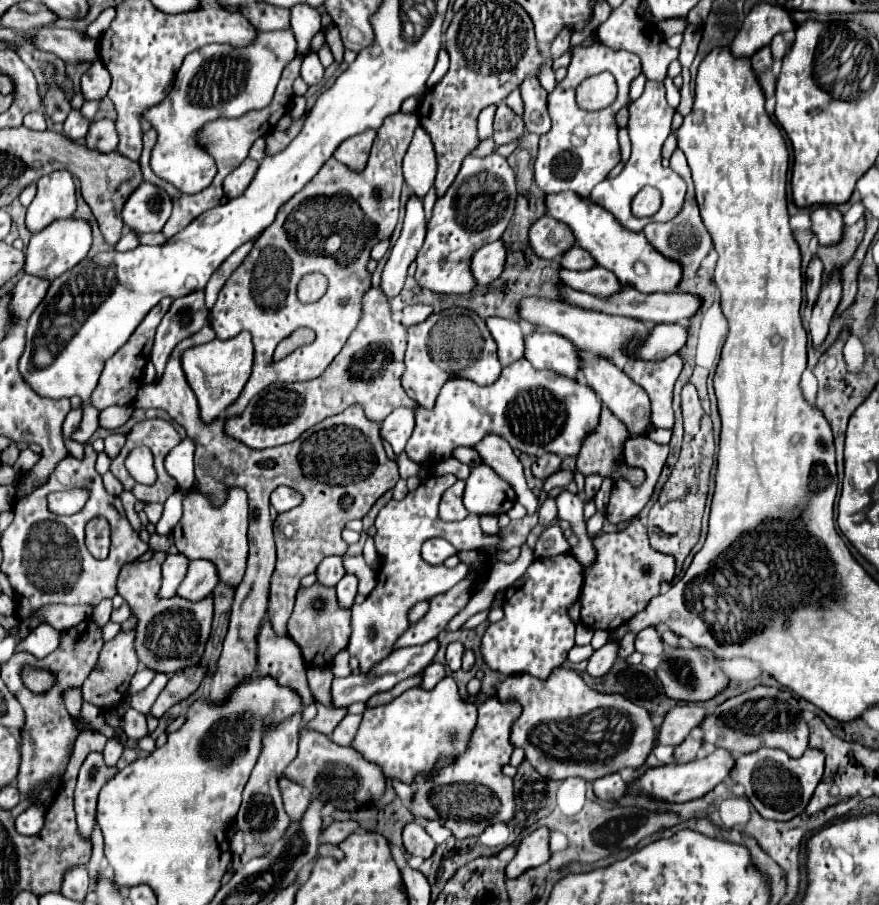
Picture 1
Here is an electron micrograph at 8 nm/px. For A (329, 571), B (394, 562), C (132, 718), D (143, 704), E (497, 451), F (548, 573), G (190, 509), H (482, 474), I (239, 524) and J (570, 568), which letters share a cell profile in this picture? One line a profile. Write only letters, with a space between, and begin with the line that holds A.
A
B
C
D
E
F J
G I
H

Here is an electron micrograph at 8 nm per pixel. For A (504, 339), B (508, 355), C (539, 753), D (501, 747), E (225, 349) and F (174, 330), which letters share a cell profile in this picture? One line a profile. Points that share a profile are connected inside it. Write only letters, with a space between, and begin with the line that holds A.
A B
C
D
E
F

